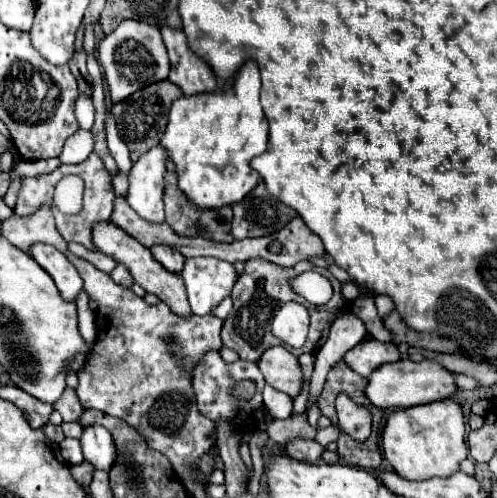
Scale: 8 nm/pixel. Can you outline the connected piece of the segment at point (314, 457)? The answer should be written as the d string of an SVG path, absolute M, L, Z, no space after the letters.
M295 438L285 446L285 454L289 458L299 462L309 462L309 464L317 464L321 460L323 450L325 448L315 440L303 440L303 438Z

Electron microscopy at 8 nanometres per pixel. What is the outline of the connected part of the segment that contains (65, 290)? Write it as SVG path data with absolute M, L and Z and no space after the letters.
M33 244L29 248L29 256L53 278L63 300L75 300L75 296L83 288L83 280L79 278L75 266L67 260L65 254L49 244Z

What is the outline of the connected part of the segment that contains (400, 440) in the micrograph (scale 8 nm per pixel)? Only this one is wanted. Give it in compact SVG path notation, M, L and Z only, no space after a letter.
M437 400L429 402L423 406L407 408L407 410L397 410L395 414L389 416L385 430L383 430L383 454L387 462L393 466L395 474L399 474L405 480L429 480L429 478L447 478L459 472L459 464L467 458L467 442L465 442L465 420L461 406L457 402L449 400Z

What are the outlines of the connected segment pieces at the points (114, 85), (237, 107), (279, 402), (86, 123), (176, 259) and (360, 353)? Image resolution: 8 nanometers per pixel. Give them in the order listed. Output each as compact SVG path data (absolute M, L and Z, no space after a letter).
M137 20L121 22L113 34L105 36L99 42L97 54L113 102L121 102L125 96L133 94L135 90L141 90L143 86L167 80L171 70L165 44L161 40L161 32L155 30L155 26L149 26L147 22L137 22Z
M247 62L233 80L235 96L225 96L225 92L215 92L215 94L197 94L193 98L183 96L173 102L169 112L169 124L161 138L161 146L165 148L167 156L175 162L179 190L197 208L215 210L223 206L233 206L235 202L241 202L245 194L249 194L259 184L259 174L249 166L251 158L263 154L269 138L267 118L259 104L259 88L261 88L259 68L255 66L255 62Z
M269 384L263 388L263 404L273 420L285 420L291 416L293 400L287 398L287 394L283 394L283 392L277 392Z
M81 94L81 98L77 98L77 120L79 120L79 126L89 130L93 126L93 116L95 116L95 110L93 110L91 98Z
M153 246L151 248L155 260L169 272L175 272L179 274L183 270L183 264L185 264L185 256L175 250L175 248L169 248L169 246Z
M363 340L355 348L351 348L343 360L361 376L369 376L375 368L401 360L401 354L395 344L385 344L379 340Z

